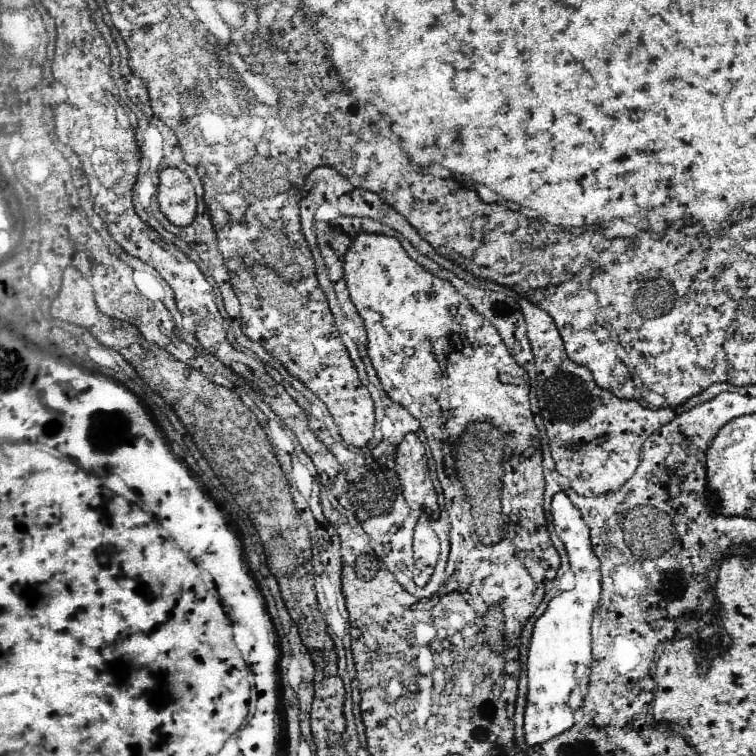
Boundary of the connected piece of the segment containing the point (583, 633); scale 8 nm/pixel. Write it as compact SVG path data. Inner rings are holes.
M559 491L553 497L551 515L555 531L567 549L577 585L575 589L563 591L559 597L551 599L547 611L537 619L533 629L527 660L528 693L525 707L525 741L529 747L545 743L547 739L573 727L573 709L569 707L569 695L575 687L585 689L589 681L591 619L593 611L599 605L601 593L601 565L591 547L589 527L583 521L579 509L565 495L565 491Z

